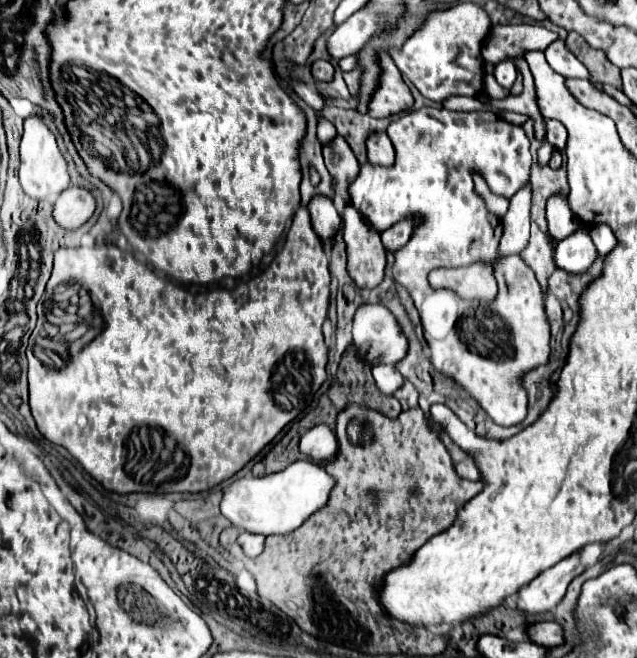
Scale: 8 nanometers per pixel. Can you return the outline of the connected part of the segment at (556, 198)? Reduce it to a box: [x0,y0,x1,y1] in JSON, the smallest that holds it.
[546,192,582,242]

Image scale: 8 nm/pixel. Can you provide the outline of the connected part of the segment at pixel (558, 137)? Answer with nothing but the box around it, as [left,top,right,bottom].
[546,120,567,150]

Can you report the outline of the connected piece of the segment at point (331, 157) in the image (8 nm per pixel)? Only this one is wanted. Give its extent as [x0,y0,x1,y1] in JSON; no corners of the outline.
[322,136,360,202]

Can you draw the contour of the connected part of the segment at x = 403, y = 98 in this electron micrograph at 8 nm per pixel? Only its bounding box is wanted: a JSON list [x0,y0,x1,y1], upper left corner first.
[368,54,414,118]

